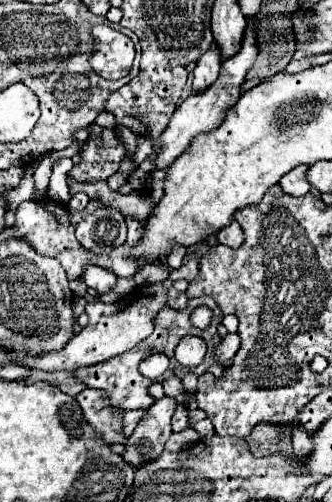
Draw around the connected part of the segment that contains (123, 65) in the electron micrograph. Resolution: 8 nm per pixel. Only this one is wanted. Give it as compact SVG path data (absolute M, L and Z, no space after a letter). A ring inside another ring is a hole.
M94 26L94 56L90 60L94 72L102 78L116 80L130 72L134 60L134 44L128 36L110 26Z

